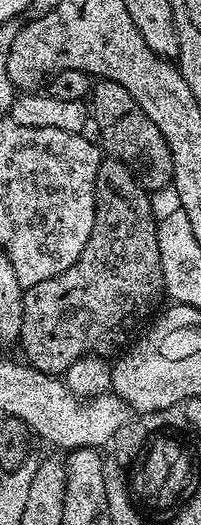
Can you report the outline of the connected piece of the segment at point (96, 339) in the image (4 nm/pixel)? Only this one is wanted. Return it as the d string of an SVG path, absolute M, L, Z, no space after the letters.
M110 156L104 157L101 168L97 168L97 180L95 181L93 232L89 232L89 240L85 240L85 248L81 252L81 256L77 256L77 260L69 268L65 268L65 272L61 272L49 280L41 280L41 284L28 286L23 292L23 319L21 320L21 332L19 333L18 341L20 343L23 342L23 350L27 353L26 361L34 366L35 369L40 370L43 374L59 376L70 368L78 358L98 356L110 359L112 356L118 355L128 345L129 339L132 337L131 329L142 318L148 317L147 319L150 319L152 317L151 309L159 301L164 301L165 291L163 288L163 273L161 272L161 248L157 244L157 213L155 214L154 208L151 207L151 198L152 195L135 179L131 169L125 164L121 164L121 160Z

